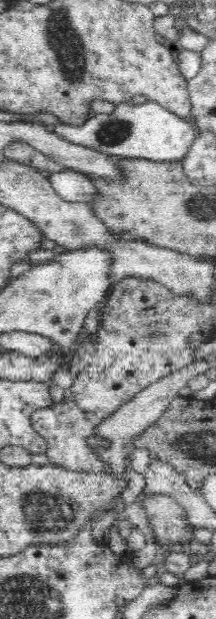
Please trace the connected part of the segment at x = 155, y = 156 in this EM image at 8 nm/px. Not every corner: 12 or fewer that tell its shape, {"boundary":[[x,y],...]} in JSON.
{"boundary":[[118,103],[62,139],[109,156],[181,161],[194,123],[159,103]]}

